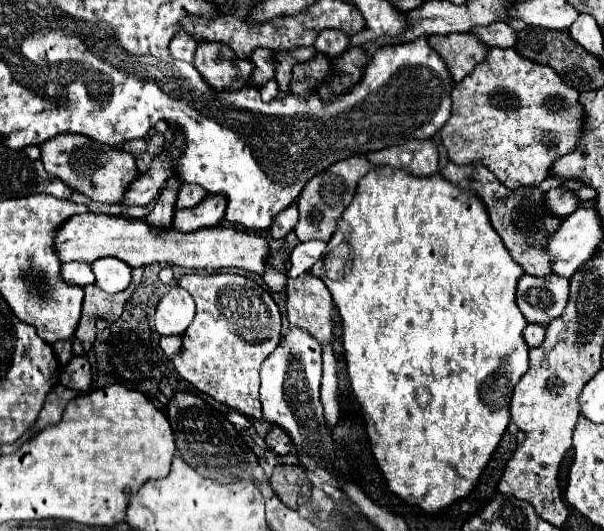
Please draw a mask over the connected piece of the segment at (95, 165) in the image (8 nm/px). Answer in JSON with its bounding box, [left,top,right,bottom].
[41,135,139,203]

